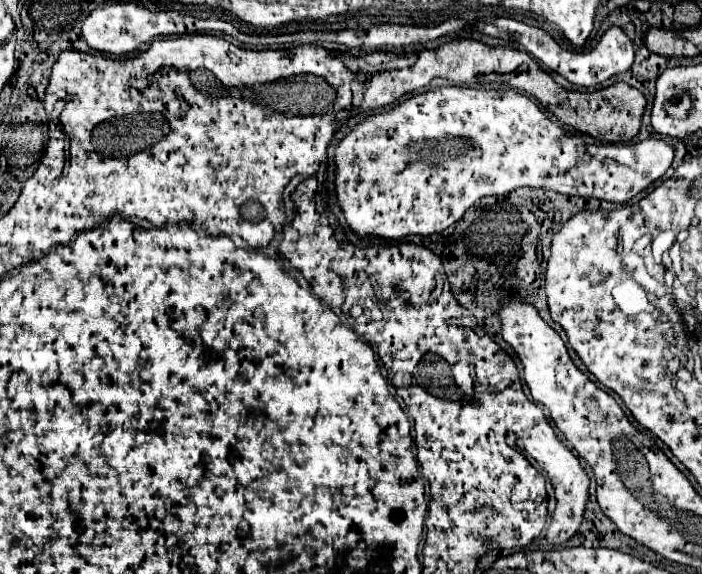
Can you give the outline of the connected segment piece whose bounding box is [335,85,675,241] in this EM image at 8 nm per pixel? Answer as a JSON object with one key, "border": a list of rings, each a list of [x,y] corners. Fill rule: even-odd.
{"border":[[[453,85],[413,95],[403,105],[393,107],[389,115],[371,115],[359,123],[337,145],[335,185],[345,219],[357,235],[377,235],[399,241],[409,235],[425,237],[441,233],[459,221],[481,197],[507,195],[519,187],[541,187],[585,199],[595,197],[609,203],[627,203],[665,175],[673,155],[673,147],[655,137],[635,145],[583,143],[579,135],[569,135],[549,121],[537,103],[519,91],[485,91]]]}

